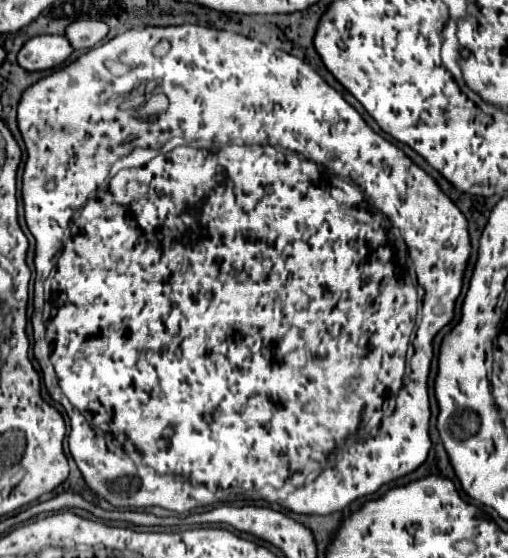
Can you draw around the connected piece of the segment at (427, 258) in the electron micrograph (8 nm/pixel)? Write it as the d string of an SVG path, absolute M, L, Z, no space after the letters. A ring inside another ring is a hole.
M183 24L183 26L167 26L167 28L155 28L155 26L147 26L147 28L143 28L143 30L127 30L127 32L123 32L123 34L119 34L119 36L115 36L115 38L113 38L113 40L109 40L109 42L103 42L103 44L99 44L99 46L95 46L95 48L91 48L91 50L89 50L89 52L85 52L85 54L83 54L83 56L79 56L79 58L77 58L77 60L75 60L75 62L71 62L71 64L67 64L67 66L65 66L65 68L59 68L59 70L55 70L55 72L51 72L51 74L49 74L49 76L45 76L45 78L41 78L41 80L39 80L39 82L35 82L35 84L33 84L33 86L29 86L29 88L27 88L27 90L25 90L25 92L23 92L23 96L21 96L21 102L19 102L19 108L17 108L17 126L19 126L19 132L21 132L21 136L23 136L23 142L25 142L25 148L27 148L27 162L25 162L25 170L23 170L23 188L21 188L21 194L23 194L23 206L25 206L25 222L27 222L27 228L29 228L29 232L31 232L31 234L33 234L33 238L35 238L35 268L37 268L37 270L39 270L39 272L37 272L37 278L35 278L35 298L33 298L33 316L31 316L31 322L33 322L33 334L35 334L35 332L37 332L37 328L35 328L35 320L37 320L37 324L39 324L39 332L41 332L41 334L39 334L39 336L43 336L43 324L41 324L41 310L43 310L43 284L45 284L45 302L47 302L47 304L45 304L45 306L47 306L47 310L49 310L49 312L47 312L47 316L49 316L49 320L51 320L51 326L49 326L49 332L53 332L53 336L51 336L51 344L50 344L50 343L49 343L49 342L48 342L48 341L47 341L47 340L46 340L46 339L45 339L45 337L44 337L44 338L40 338L40 339L39 339L39 340L38 340L38 341L37 341L37 342L36 342L36 345L35 345L35 348L34 348L34 357L35 357L35 358L36 358L36 359L37 359L37 361L38 361L38 363L39 363L39 364L40 364L40 366L41 366L41 370L42 370L42 376L43 376L43 380L44 380L44 384L45 384L45 386L47 386L47 392L49 392L49 396L51 396L51 398L53 398L53 400L55 400L55 402L59 402L59 404L61 404L61 406L63 406L63 408L65 408L65 412L67 412L67 416L69 416L69 412L73 412L73 410L71 410L71 408L75 408L75 410L77 410L77 412L79 412L79 416L81 416L81 424L71 424L71 432L69 432L69 438L67 438L67 442L69 442L69 452L71 452L71 456L73 456L73 460L75 460L75 464L77 464L77 468L79 468L79 470L81 470L81 474L83 474L83 480L85 480L85 484L87 484L87 486L89 486L89 488L91 488L91 490L93 490L93 492L95 492L95 494L97 494L97 496L101 496L101 498L105 498L105 500L107 500L107 502L109 502L109 504L111 504L111 506L115 506L115 508L147 508L147 506L161 506L161 508L165 508L165 510L171 510L171 512L179 512L179 514L183 514L183 512L189 512L189 510L193 510L193 508L199 508L199 506L207 506L207 504L217 504L217 502L237 502L237 500L239 500L239 498L247 498L247 500L259 500L259 498L263 498L263 500L267 500L267 502L277 502L277 504L279 504L279 506L281 506L281 508L285 508L285 510L291 510L291 512L295 512L295 514L319 514L319 516L323 516L323 514L333 514L333 512L337 512L337 510L343 510L343 508L347 508L347 506L349 506L349 504L351 504L351 502L353 502L353 500L357 500L357 498L361 498L361 496L369 496L369 494L375 494L375 492L377 492L377 490L379 490L379 488L381 488L381 486L383 486L383 484L387 484L387 482L393 482L393 480L397 480L397 478L399 478L399 476L405 476L405 474L409 474L409 472L413 472L413 470L417 470L417 468L419 468L419 466L421 466L421 464L423 464L423 462L425 462L425 458L427 458L427 454L429 454L429 450L431 450L431 438L429 438L429 418L431 418L431 406L429 406L429 390L427 390L427 376L429 376L429 372L425 372L425 368L427 368L427 362L425 362L425 366L423 366L423 364L421 364L421 366L419 366L419 364L415 364L415 360L429 360L429 368L431 368L431 360L433 360L433 338L435 338L435 336L437 336L437 332L439 332L439 330L441 330L441 328L443 328L443 326L447 326L447 324L451 324L451 320L453 320L453 318L455 318L455 300L457 300L457 298L459 298L459 294L461 294L461 288L463 288L463 276L465 276L465 268L467 268L467 262L469 262L469 256L471 256L471 240L469 240L469 232L467 232L467 218L465 218L465 216L463 216L463 214L461 214L461 210L459 210L459 208L457 208L457 206L455 206L455 204L453 204L453 202L451 202L451 200L449 200L449 198L447 198L447 196L445 196L445 194L443 194L443 192L441 192L441 188L439 188L439 186L437 186L437 182L435 182L435 180L433 180L433 178L431 178L431 176L429 176L429 174L427 174L427 172L425 172L425 170L421 170L421 168L419 168L419 166L417 166L417 164L413 164L413 162L411 162L411 160L409 160L409 158L407 158L407 156L405 156L405 152L403 152L403 150L401 150L401 148L397 148L397 146L395 146L395 144L391 144L391 142L389 142L389 140L385 140L385 138L383 138L383 136L379 136L379 134L377 134L377 132L373 132L373 130L371 130L371 128L369 128L369 126L367 126L367 124L365 124L365 120L363 120L363 118L361 118L361 114L359 114L359 112L357 112L357 110L355 110L355 108L353 108L353 106L351 106L351 104L347 104L347 102L345 102L345 100L343 100L343 96L341 96L341 94L339 94L339 92L337 92L337 90L335 90L335 88L333 88L333 86L329 86L329 84L327 84L327 82L325 82L325 80L323 80L323 78L321 78L321 76L319 76L319 74L317 74L317 72L315 72L315 70L313 70L313 68L311 68L311 66L309 66L309 64L305 64L305 62L303 62L303 60L299 60L299 58L295 58L295 56L291 56L291 54L287 54L287 52L283 52L283 50L277 50L277 48L271 48L271 46L265 46L265 44L263 44L263 42L259 42L259 40L251 40L251 38L245 38L245 36L241 36L241 34L235 34L235 32L227 32L227 30L215 30L215 28L205 28L205 26L195 26L195 24ZM161 40L167 40L167 42L169 42L169 52L167 52L167 54L165 54L165 56L155 56L155 46L157 46L157 44L159 44L159 42L161 42ZM149 82L157 82L157 86L155 86L155 88L153 88L153 90L151 90L151 92L145 92L145 90L143 90L143 92L141 92L141 98L139 98L139 100L135 100L135 96L129 96L129 94L131 94L131 92L133 92L133 90L135 90L135 88L137 88L137 86L143 86L143 88L145 88L145 86L147 86L147 84L149 84ZM151 94L165 94L165 96L167 96L167 98L169 98L169 108L167 108L167 110L165 110L165 112L161 112L161 113L159 113L159 114L150 114L150 115L146 115L146 116L141 116L141 118L135 118L135 110L139 110L139 108L141 108L141 104L143 104L143 102L145 102L145 100L147 100L147 98L149 98L149 96L151 96ZM152 116L155 116L155 117L156 117L156 120L155 120L155 121L154 121L154 122L150 122L150 118L151 118L151 117L152 117ZM175 137L179 137L179 138L182 138L182 139L183 139L183 140L184 140L184 141L185 141L185 138L189 138L189 140L190 140L190 141L191 141L191 142L192 142L192 143L193 143L193 146L179 146L179 148L175 148L175 150L171 150L171 152L169 152L169 154L165 154L165 156L157 156L157 158L155 158L155 160L151 160L151 162L149 162L149 164L147 164L147 166L143 166L143 182L139 182L139 190L135 190L135 192L139 192L139 194L123 194L123 196L127 196L127 198L107 198L107 196L99 196L99 194L97 194L97 190L99 190L99 188L101 188L101 184L103 184L103 182L104 182L104 186L107 186L107 183L106 183L106 180L107 180L107 179L108 179L108 177L107 177L107 174L109 174L109 175L110 175L110 171L109 171L109 168L112 168L112 166L113 166L113 165L114 165L114 163L115 163L115 162L116 162L116 161L115 161L115 159L118 159L118 160L119 160L119 159L121 159L121 158L123 158L123 157L125 157L125 156L128 156L128 155L129 155L129 154L131 154L131 153L132 153L132 152L133 152L133 150L134 150L134 149L136 149L136 148L144 148L144 149L145 149L145 148L152 148L152 149L155 149L155 150L159 150L159 149L161 149L161 148L163 148L163 147L164 147L164 146L165 146L165 145L166 145L166 143L167 143L167 142L168 142L168 141L170 141L170 140L171 140L171 139L173 139L173 138L175 138ZM393 228L397 228L397 230L399 230L399 232L401 232L401 240L397 240L397 238L395 238L395 234L393 234ZM67 230L69 230L69 238L67 238L67 240L65 240L65 242L63 242L63 236L65 236L65 232L67 232ZM407 252L408 252L408 255L409 255L409 258L411 258L411 262L413 262L413 264L415 264L415 274L417 274L417 282L419 282L419 284L421 284L421 286L423 286L423 290L425 290L425 298L423 298L423 300L425 300L425 320L421 320L421 324L419 324L419 326L417 326L417 332L415 332L415 340L413 340L413 346L415 346L415 354L413 354L413 358L415 358L415 360L413 360L413 358L411 358L411 364L413 364L413 370L411 370L411 374L409 374L409 380L403 380L403 378L405 378L405 352L407 352L407 348L409 348L409 338L411 338L411 332L413 332L413 326L415 326L415 316L417 316L417 304L415 304L415 306L405 306L405 296L411 296L411 290L415 290L415 287L416 287L416 285L415 285L415 286L413 286L413 288L409 288L409 284L411 284L411 282L412 282L412 283L413 283L413 284L414 284L414 282L413 282L413 281L412 281L412 280L411 280L411 278L410 278L410 277L409 277L409 276L407 276L407 268L405 268L405 262L407 262ZM61 292L65 292L65 344L61 344ZM265 486L271 486L271 488L273 488L273 490L279 490L279 494L263 494L263 488L265 488ZM285 486L289 486L289 488L291 488L291 490L293 490L293 492L289 492L289 490L287 490L287 492L283 492L283 490L281 490L281 488L285 488Z

